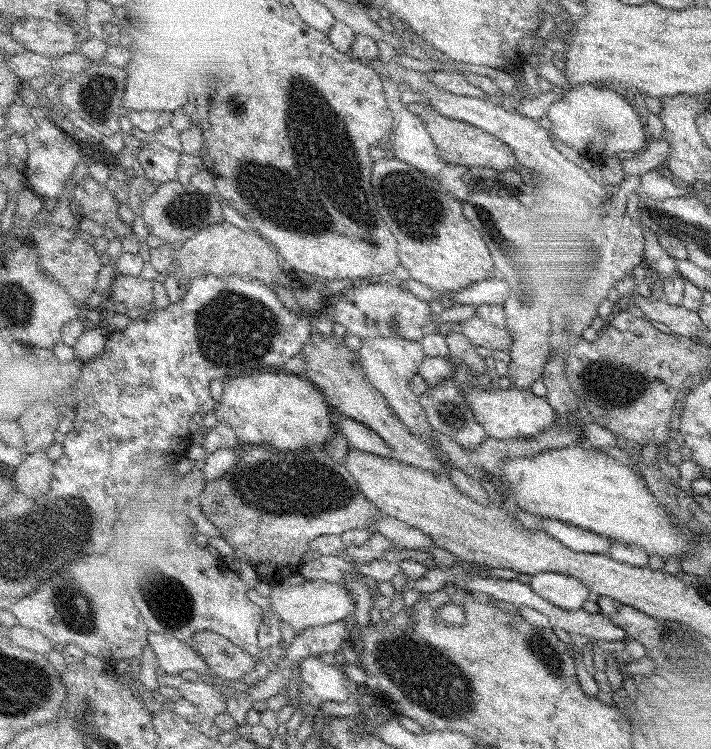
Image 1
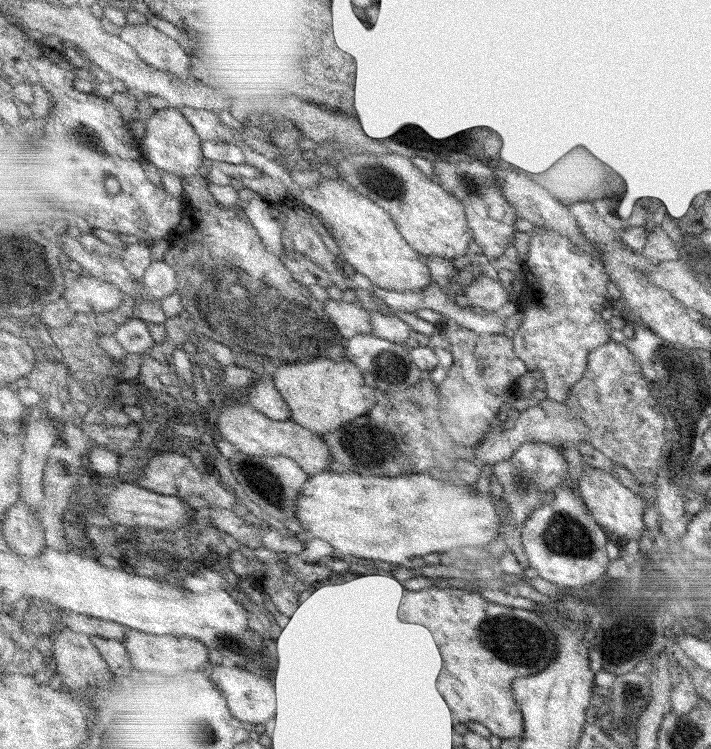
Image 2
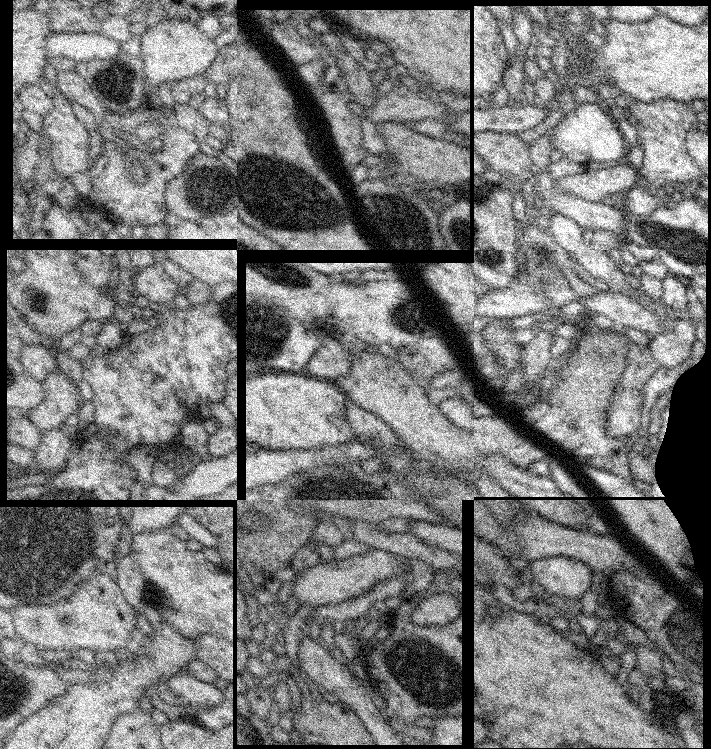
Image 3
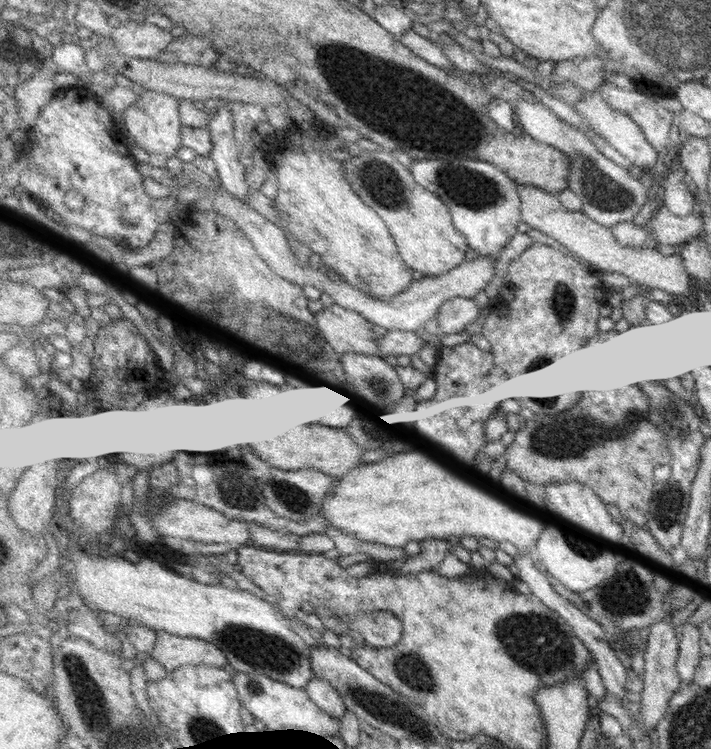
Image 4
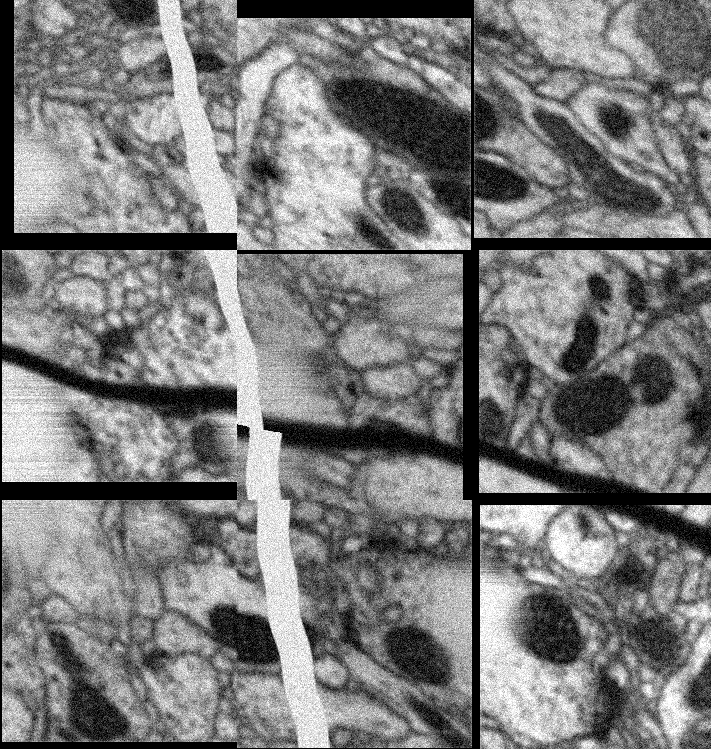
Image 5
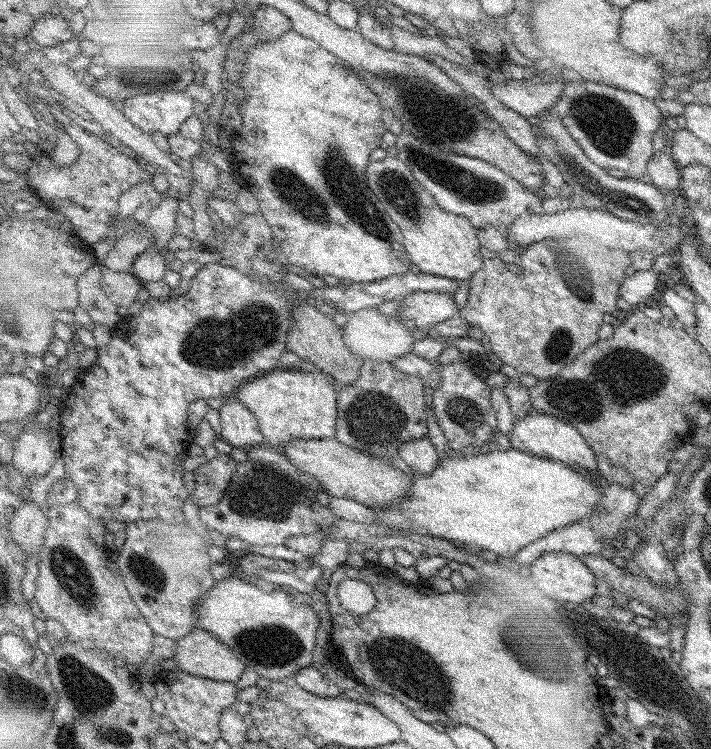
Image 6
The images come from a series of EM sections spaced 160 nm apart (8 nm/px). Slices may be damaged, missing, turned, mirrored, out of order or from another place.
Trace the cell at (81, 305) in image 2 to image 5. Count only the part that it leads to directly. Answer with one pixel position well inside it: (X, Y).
(89, 298)

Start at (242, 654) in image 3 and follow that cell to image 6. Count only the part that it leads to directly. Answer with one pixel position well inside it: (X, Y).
(202, 655)

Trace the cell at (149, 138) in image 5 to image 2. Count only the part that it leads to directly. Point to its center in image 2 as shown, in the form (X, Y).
(175, 147)

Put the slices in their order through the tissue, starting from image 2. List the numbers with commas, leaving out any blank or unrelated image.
2, 4, 5, 6, 1, 3

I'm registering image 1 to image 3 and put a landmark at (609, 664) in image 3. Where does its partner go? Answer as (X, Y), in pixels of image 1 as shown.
(602, 677)

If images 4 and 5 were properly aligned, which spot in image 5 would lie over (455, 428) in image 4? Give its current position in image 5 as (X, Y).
(486, 409)

